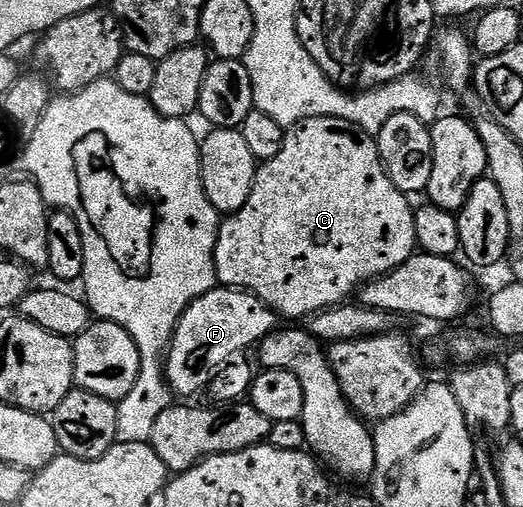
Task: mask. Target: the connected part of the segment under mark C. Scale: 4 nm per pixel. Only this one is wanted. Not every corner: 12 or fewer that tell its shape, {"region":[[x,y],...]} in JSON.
{"region":[[305,118],[222,218],[215,276],[280,318],[416,252],[379,143]]}

